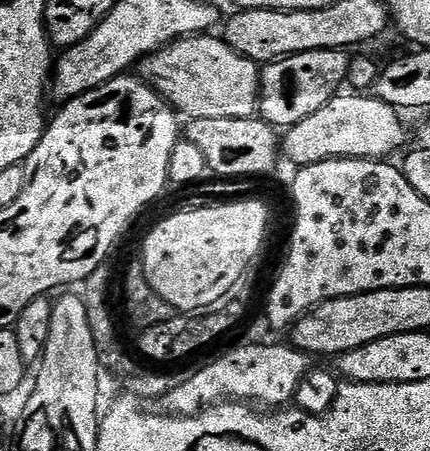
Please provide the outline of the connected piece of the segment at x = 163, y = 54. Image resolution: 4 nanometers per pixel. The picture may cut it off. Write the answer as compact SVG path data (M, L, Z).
M199 35L197 37L182 37L157 49L149 57L143 57L136 66L137 76L146 84L151 85L156 92L166 98L166 102L174 106L179 114L193 119L244 119L258 113L258 83L260 80L260 65L257 61L249 61L240 55L232 46L227 45L221 36Z

